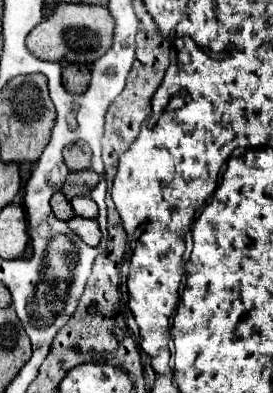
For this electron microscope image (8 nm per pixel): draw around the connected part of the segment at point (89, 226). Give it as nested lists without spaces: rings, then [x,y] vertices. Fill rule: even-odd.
[[[74,216],[68,220],[68,228],[80,236],[82,242],[86,242],[88,246],[98,246],[100,242],[100,230],[98,230],[98,224],[96,220],[88,220],[88,218],[80,218],[80,216]]]

